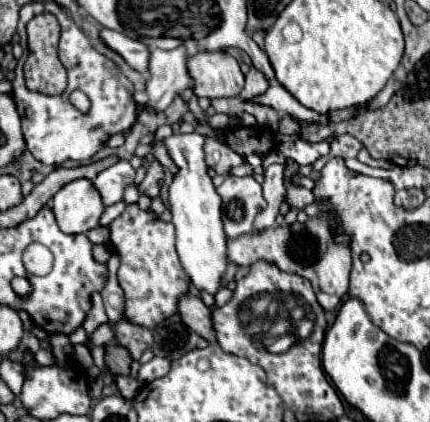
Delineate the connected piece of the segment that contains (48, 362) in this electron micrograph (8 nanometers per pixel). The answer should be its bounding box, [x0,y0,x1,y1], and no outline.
[34,349,58,367]

